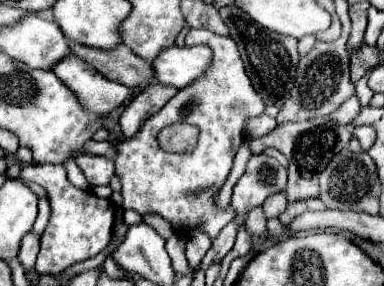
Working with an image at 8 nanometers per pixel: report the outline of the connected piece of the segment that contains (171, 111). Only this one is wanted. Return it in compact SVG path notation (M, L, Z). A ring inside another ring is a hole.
M191 29L185 37L185 45L207 45L213 51L209 69L191 85L179 89L179 93L169 99L161 111L147 119L143 129L133 139L125 139L121 145L117 145L115 169L117 177L121 179L123 209L133 209L139 215L157 213L173 223L175 229L199 227L211 239L215 239L219 231L233 219L231 207L227 211L215 209L213 197L217 195L217 191L205 191L195 197L187 195L187 191L207 189L215 185L221 187L225 183L233 165L233 157L245 139L247 121L251 117L259 117L265 111L265 103L257 95L257 91L253 91L233 39L207 29ZM179 121L195 125L201 131L199 143L189 155L165 153L157 143L159 131Z

